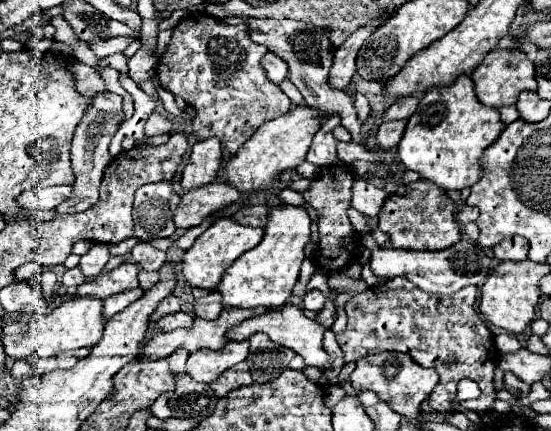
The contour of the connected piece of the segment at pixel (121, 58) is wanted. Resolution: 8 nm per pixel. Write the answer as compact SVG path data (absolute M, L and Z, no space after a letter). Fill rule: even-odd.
M115 53L115 55L109 55L109 57L101 57L99 63L97 63L97 67L95 67L95 71L101 73L101 71L107 69L107 67L123 69L123 65L127 65L127 57L125 57L125 53Z

